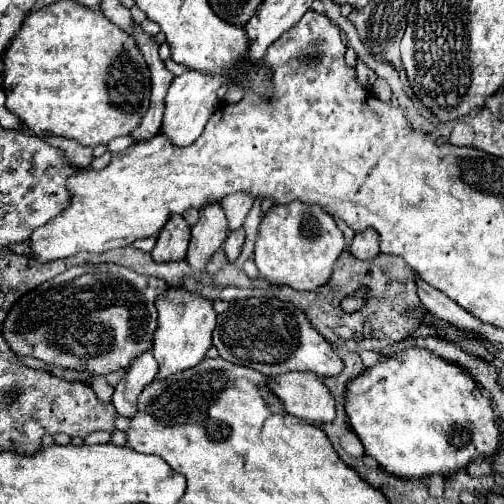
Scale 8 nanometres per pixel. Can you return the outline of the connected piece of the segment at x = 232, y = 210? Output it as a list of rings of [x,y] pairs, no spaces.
[[[242,192],[238,196],[226,196],[226,200],[220,202],[220,206],[226,214],[226,220],[228,220],[228,232],[242,228],[246,214],[252,208],[252,202],[254,200],[250,200],[250,196],[242,196]]]

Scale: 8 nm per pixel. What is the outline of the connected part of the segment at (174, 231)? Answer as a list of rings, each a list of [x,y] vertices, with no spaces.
[[[174,216],[170,224],[160,232],[156,246],[152,250],[154,262],[180,262],[186,258],[186,250],[190,244],[190,226],[184,218]]]

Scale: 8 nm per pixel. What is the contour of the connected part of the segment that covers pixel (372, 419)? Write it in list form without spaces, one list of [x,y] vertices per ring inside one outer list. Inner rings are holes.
[[[406,350],[406,352],[400,352],[396,356],[390,356],[386,358],[384,362],[376,364],[374,368],[366,368],[366,372],[362,372],[362,376],[358,376],[358,380],[352,380],[350,382],[350,392],[346,394],[346,414],[348,414],[348,420],[350,420],[350,426],[354,428],[354,432],[360,436],[364,448],[366,448],[366,454],[370,454],[372,458],[378,460],[378,464],[398,476],[398,478],[416,478],[416,480],[422,480],[422,478],[430,478],[434,474],[442,476],[442,478],[448,478],[448,476],[454,476],[458,474],[460,470],[468,470],[470,462],[478,462],[478,460],[492,460],[494,454],[498,452],[498,446],[500,446],[500,432],[498,432],[498,424],[496,424],[496,414],[492,410],[492,404],[488,400],[488,396],[480,390],[480,386],[472,380],[470,374],[466,374],[462,368],[458,368],[456,364],[450,364],[442,358],[438,358],[436,354],[428,352],[428,350]]]

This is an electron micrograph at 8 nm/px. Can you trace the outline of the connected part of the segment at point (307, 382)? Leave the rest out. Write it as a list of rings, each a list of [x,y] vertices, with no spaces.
[[[286,372],[282,376],[270,376],[266,378],[270,382],[270,390],[284,402],[284,408],[288,414],[308,422],[308,424],[324,424],[332,422],[336,418],[336,402],[328,386],[322,382],[322,378],[314,376],[314,372]]]

